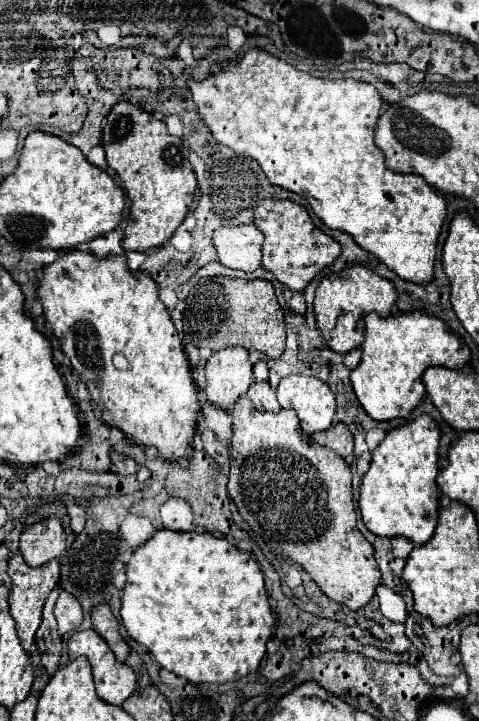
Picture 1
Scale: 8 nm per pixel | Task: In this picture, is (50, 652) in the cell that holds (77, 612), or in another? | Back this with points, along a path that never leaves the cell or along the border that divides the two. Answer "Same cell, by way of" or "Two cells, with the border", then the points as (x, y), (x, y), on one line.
Two cells, with the border (62, 590), (61, 593), (59, 593), (54, 608), (54, 614), (58, 623), (58, 632), (59, 635), (62, 636)

